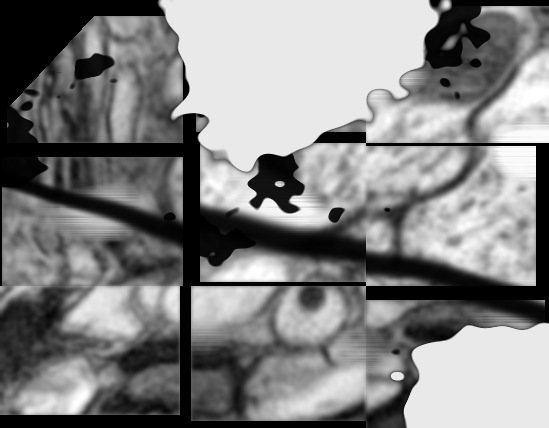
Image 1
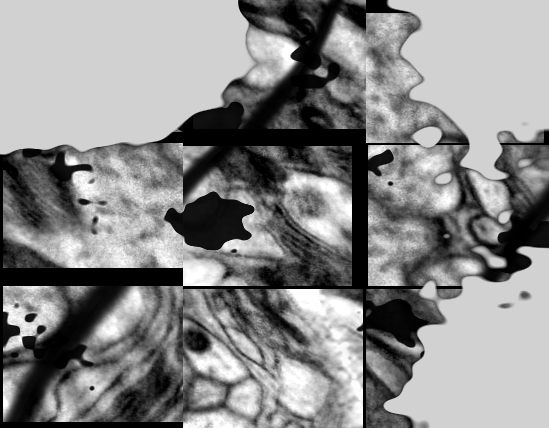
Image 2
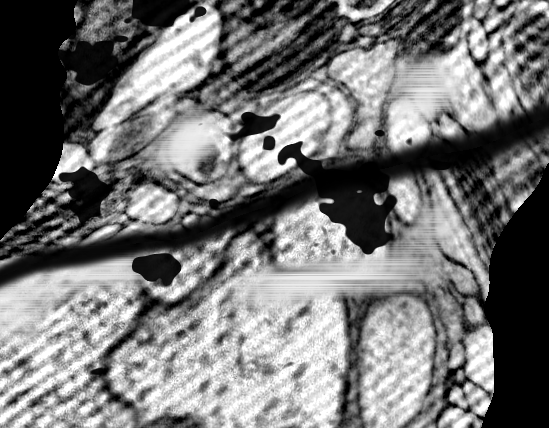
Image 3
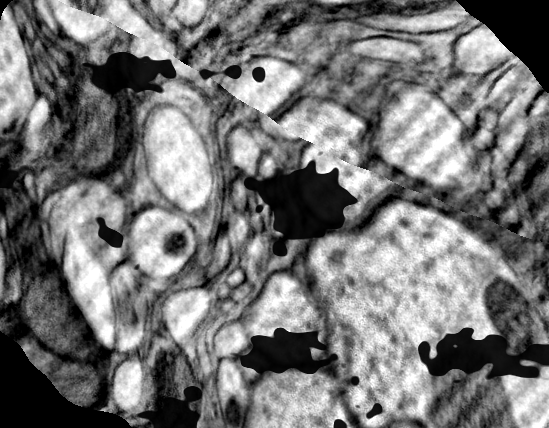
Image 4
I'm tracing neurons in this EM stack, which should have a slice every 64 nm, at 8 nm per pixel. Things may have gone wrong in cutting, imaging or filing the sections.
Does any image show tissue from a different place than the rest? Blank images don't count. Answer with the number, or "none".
none

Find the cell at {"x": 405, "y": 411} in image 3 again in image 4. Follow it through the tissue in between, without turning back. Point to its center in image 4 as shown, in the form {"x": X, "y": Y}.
{"x": 419, "y": 135}

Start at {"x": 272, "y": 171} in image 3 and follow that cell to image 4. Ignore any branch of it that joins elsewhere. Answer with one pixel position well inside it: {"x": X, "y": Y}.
{"x": 179, "y": 166}

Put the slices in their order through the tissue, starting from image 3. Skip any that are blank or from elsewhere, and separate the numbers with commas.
3, 2, 1, 4

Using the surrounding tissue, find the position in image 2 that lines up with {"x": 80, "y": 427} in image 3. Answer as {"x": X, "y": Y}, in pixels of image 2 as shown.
{"x": 374, "y": 129}

